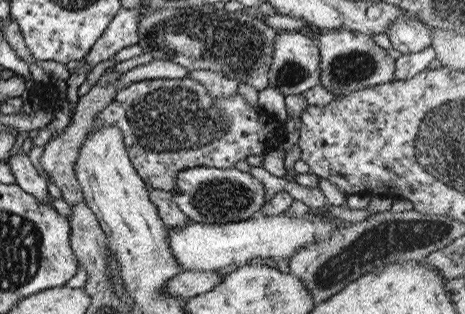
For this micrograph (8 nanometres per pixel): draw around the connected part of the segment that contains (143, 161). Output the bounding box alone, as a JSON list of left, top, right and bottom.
[90,76,286,192]

